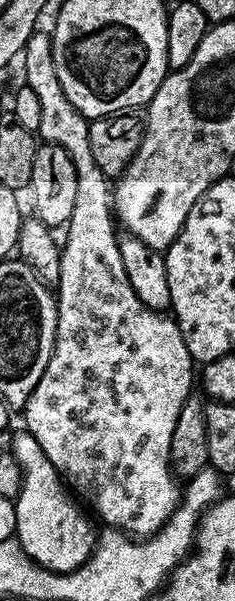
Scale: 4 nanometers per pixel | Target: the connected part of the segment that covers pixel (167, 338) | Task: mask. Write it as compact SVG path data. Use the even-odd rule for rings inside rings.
M36 30L31 35L26 48L21 53L22 60L23 72L27 75L26 87L31 88L33 94L37 94L38 102L41 105L41 122L38 135L48 144L61 146L69 154L69 158L73 158L73 170L77 170L77 199L73 205L73 214L65 225L67 245L65 243L62 245L60 254L60 278L57 285L59 313L57 314L55 345L51 351L49 366L45 366L45 374L41 374L41 382L37 382L27 407L22 409L21 416L27 423L24 424L26 431L31 432L33 438L37 438L37 443L41 445L41 450L45 450L45 458L49 458L49 462L53 462L53 466L60 476L84 501L87 499L91 503L92 509L90 508L90 511L92 513L95 511L104 520L102 522L104 525L117 528L132 538L150 538L163 528L163 524L173 514L173 510L179 506L181 499L180 481L171 470L169 446L173 438L173 426L177 426L177 414L181 414L181 406L193 392L193 388L191 388L193 361L189 354L189 346L185 346L185 338L181 338L181 330L176 326L174 319L162 311L146 308L141 302L141 298L137 298L137 294L134 293L133 286L129 286L129 278L125 274L125 265L121 262L121 250L119 249L117 231L115 232L116 225L113 223L113 190L109 185L108 176L101 170L101 166L97 166L97 158L93 158L93 150L89 146L91 125L87 117L78 112L73 106L73 102L69 102L69 98L65 98L65 90L61 90L61 81L57 79L57 66L53 64L51 38L46 31Z

